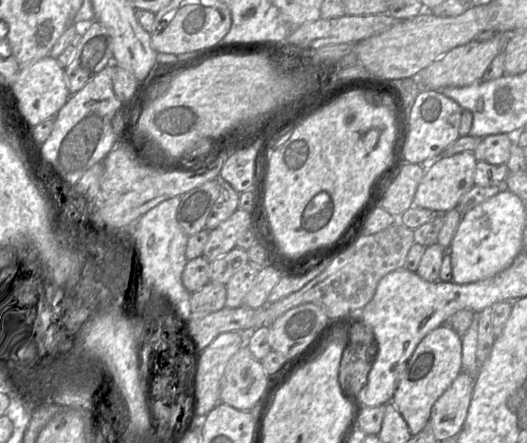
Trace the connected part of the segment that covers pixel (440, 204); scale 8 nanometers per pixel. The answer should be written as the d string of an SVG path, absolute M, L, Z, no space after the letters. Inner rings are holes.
M462 152L444 157L438 157L430 162L413 199L412 207L421 207L445 214L456 209L462 196L473 186L477 160L473 152Z

